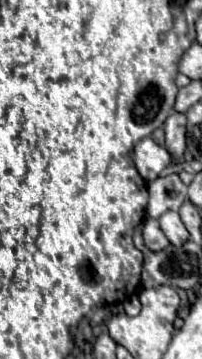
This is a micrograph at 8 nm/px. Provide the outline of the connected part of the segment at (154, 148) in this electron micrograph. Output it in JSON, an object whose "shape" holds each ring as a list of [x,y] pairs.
{"shape":[[[151,137],[147,139],[141,139],[137,145],[135,145],[135,167],[139,171],[139,175],[151,183],[159,177],[159,173],[171,163],[171,157],[167,153],[165,147],[157,145]]]}

